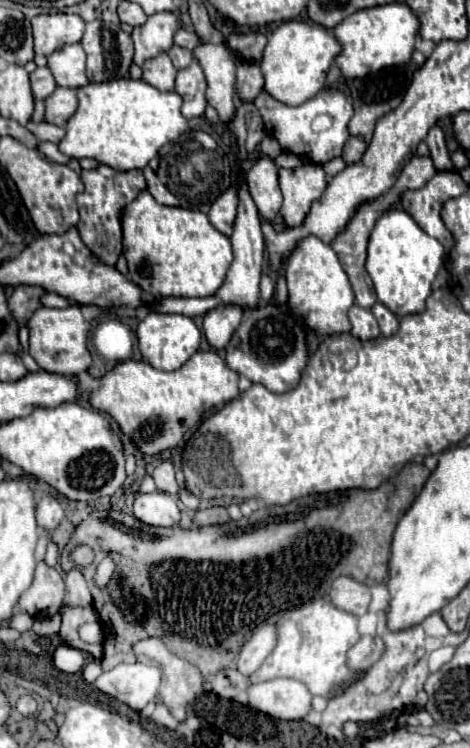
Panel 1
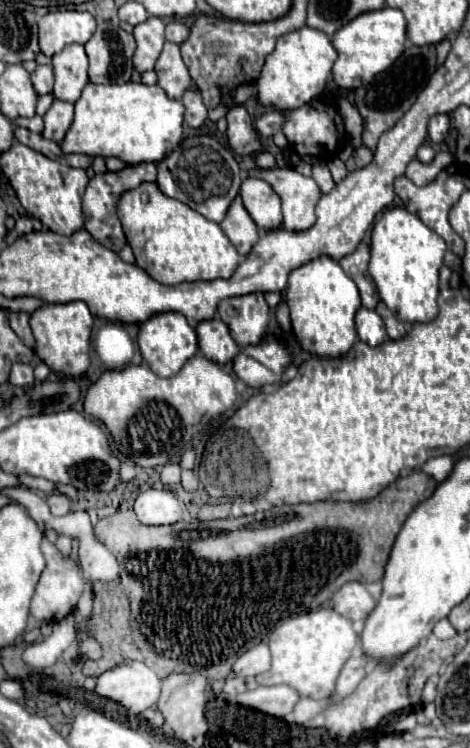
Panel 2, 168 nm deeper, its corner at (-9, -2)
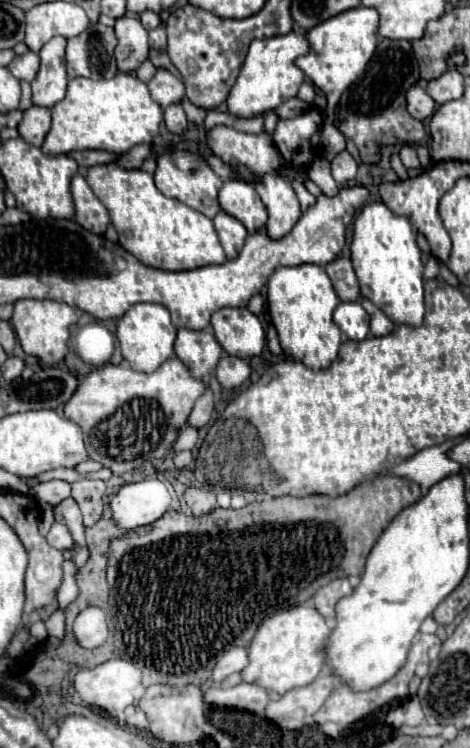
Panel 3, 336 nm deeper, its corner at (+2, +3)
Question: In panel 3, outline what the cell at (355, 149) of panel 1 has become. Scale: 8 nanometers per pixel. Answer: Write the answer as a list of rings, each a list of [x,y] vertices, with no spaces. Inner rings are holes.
[[[343,150],[341,154],[337,154],[331,160],[331,172],[333,172],[333,178],[337,180],[337,184],[351,182],[357,174],[357,160],[347,150]]]

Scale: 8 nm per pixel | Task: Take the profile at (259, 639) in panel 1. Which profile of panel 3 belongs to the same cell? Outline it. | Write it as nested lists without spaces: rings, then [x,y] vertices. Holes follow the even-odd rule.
[[[233,648],[233,650],[227,650],[223,654],[223,658],[217,662],[217,666],[213,668],[213,680],[215,682],[221,682],[225,680],[229,674],[233,672],[241,672],[245,666],[249,664],[249,654],[247,654],[247,648]]]

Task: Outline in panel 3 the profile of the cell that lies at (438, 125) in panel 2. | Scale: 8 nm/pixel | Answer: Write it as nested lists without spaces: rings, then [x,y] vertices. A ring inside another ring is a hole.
[[[417,84],[417,86],[409,88],[409,92],[407,92],[407,110],[413,118],[427,120],[435,112],[435,102],[433,102],[431,96],[427,96],[423,86]]]

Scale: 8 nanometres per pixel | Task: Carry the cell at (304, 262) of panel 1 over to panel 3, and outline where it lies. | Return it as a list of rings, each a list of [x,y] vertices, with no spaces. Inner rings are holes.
[[[317,264],[279,266],[267,284],[267,304],[277,328],[283,352],[309,368],[327,368],[337,358],[341,346],[341,330],[333,322],[333,310],[339,306],[337,292],[327,272]]]

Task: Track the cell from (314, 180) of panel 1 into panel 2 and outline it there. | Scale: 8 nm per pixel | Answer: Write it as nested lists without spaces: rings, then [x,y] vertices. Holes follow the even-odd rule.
[[[250,169],[248,177],[264,179],[282,201],[282,227],[286,231],[306,231],[316,221],[314,207],[320,199],[320,189],[312,177],[300,175],[296,169]]]

